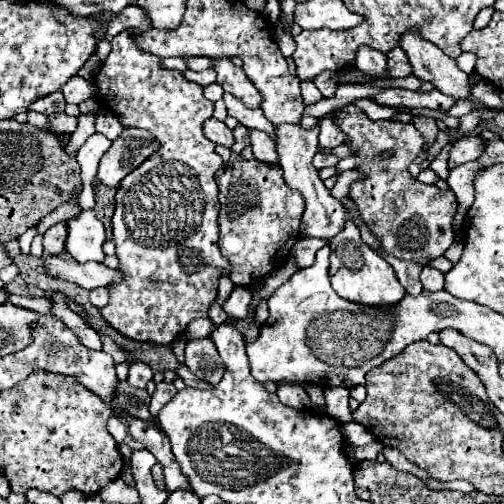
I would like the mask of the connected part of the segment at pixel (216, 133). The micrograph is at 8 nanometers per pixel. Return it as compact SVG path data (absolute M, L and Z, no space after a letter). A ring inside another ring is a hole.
M209 118L209 120L203 122L203 134L215 144L221 144L221 146L227 146L227 148L233 144L231 130L217 118Z

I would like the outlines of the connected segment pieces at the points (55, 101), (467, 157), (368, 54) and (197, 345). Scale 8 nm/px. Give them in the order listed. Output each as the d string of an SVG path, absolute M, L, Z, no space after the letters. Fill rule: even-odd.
M53 92L51 96L45 96L43 100L35 100L35 104L31 104L31 110L33 112L39 112L39 114L57 114L57 112L63 112L65 108L65 100L63 100L63 94L61 92Z
M469 136L469 138L463 138L463 140L455 142L451 146L451 152L449 152L447 168L453 170L459 164L475 160L475 156L479 156L479 152L483 150L483 146L485 146L485 140L481 136Z
M359 48L359 58L355 64L365 76L371 76L373 80L389 80L387 74L387 62L381 52L375 52L371 48Z
M209 338L203 340L189 340L185 346L185 364L187 368L207 384L219 384L223 378L225 366Z

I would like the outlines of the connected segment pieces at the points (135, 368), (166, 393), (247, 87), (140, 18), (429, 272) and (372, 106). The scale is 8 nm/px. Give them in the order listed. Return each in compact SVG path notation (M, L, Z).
M131 362L131 364L129 364L127 382L129 382L131 386L145 388L151 378L153 378L153 370L151 370L147 364L141 364L141 362Z
M161 382L161 384L157 384L157 388L155 388L155 392L151 394L151 404L149 404L149 412L153 414L153 416L157 416L159 414L159 410L175 396L175 392L177 392L177 388L173 386L173 384L167 384L167 382Z
M217 58L213 60L211 66L217 72L217 84L233 94L235 98L239 98L247 108L259 108L259 96L255 92L255 86L251 84L251 80L247 80L243 68L235 66L229 58Z
M127 6L119 14L115 14L111 18L111 22L107 24L107 32L105 32L103 38L111 40L113 36L117 36L119 32L123 32L127 28L143 28L143 30L151 28L151 22L147 20L143 8L139 8L139 6Z
M425 266L423 272L421 272L421 284L429 292L443 290L443 272L439 272L439 270L431 268L431 266Z
M361 99L354 102L354 104L359 107L367 116L373 120L385 120L397 115L397 108L389 108L387 106L381 106L370 99Z

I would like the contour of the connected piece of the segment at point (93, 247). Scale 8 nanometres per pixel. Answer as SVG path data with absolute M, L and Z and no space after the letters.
M81 210L75 218L67 220L67 240L65 250L77 262L103 262L103 242L105 232L103 224L97 220L95 210Z

